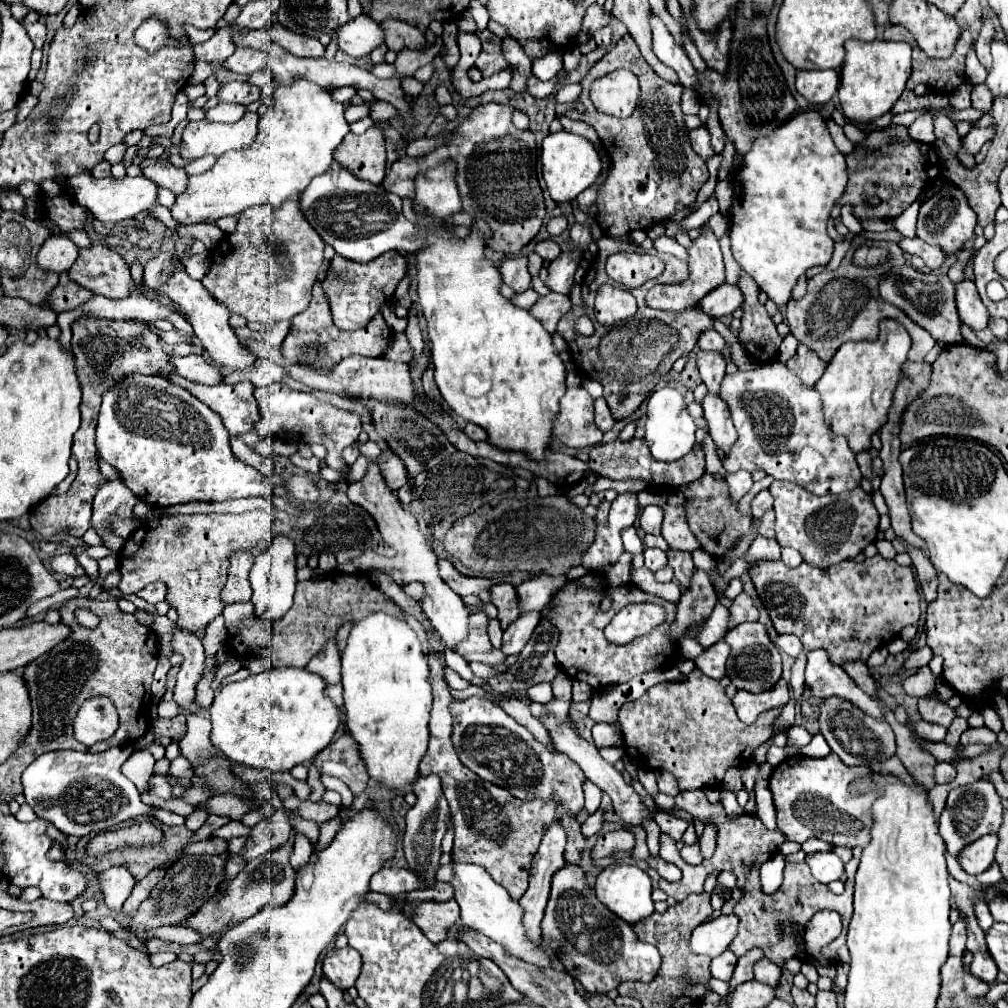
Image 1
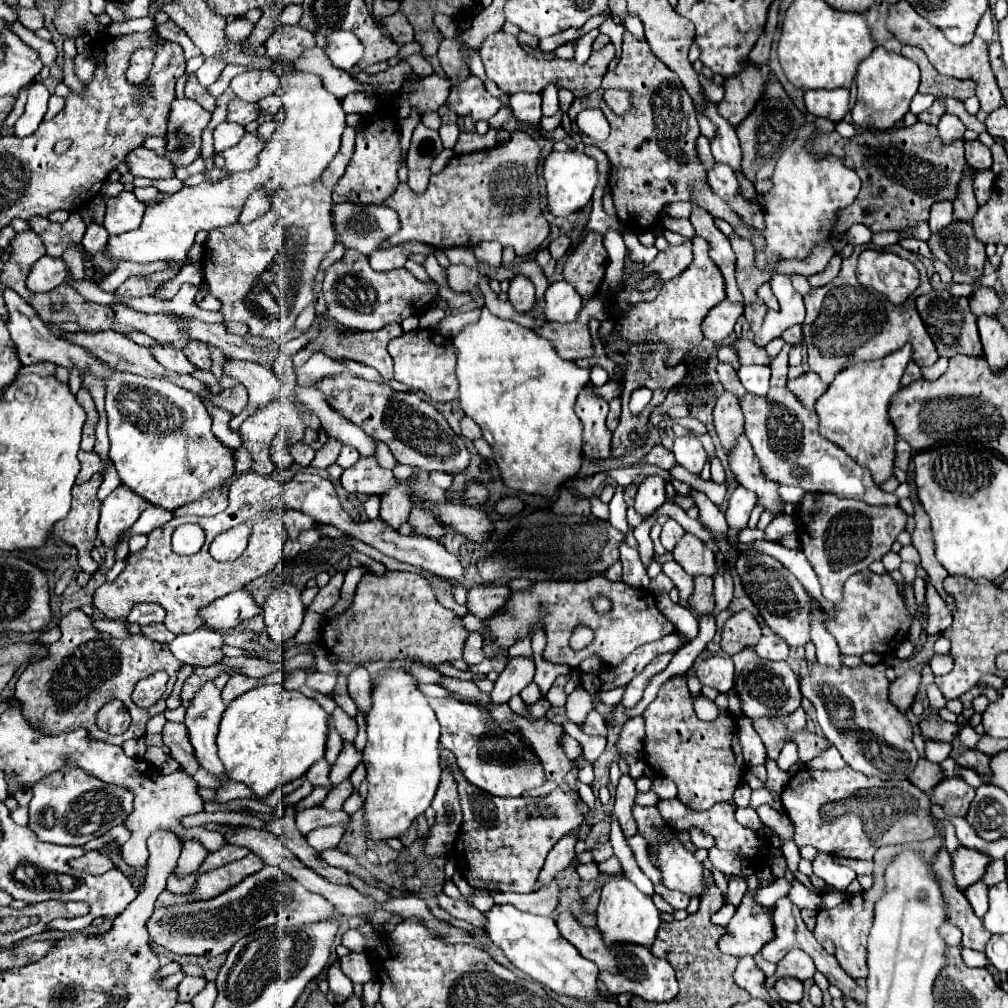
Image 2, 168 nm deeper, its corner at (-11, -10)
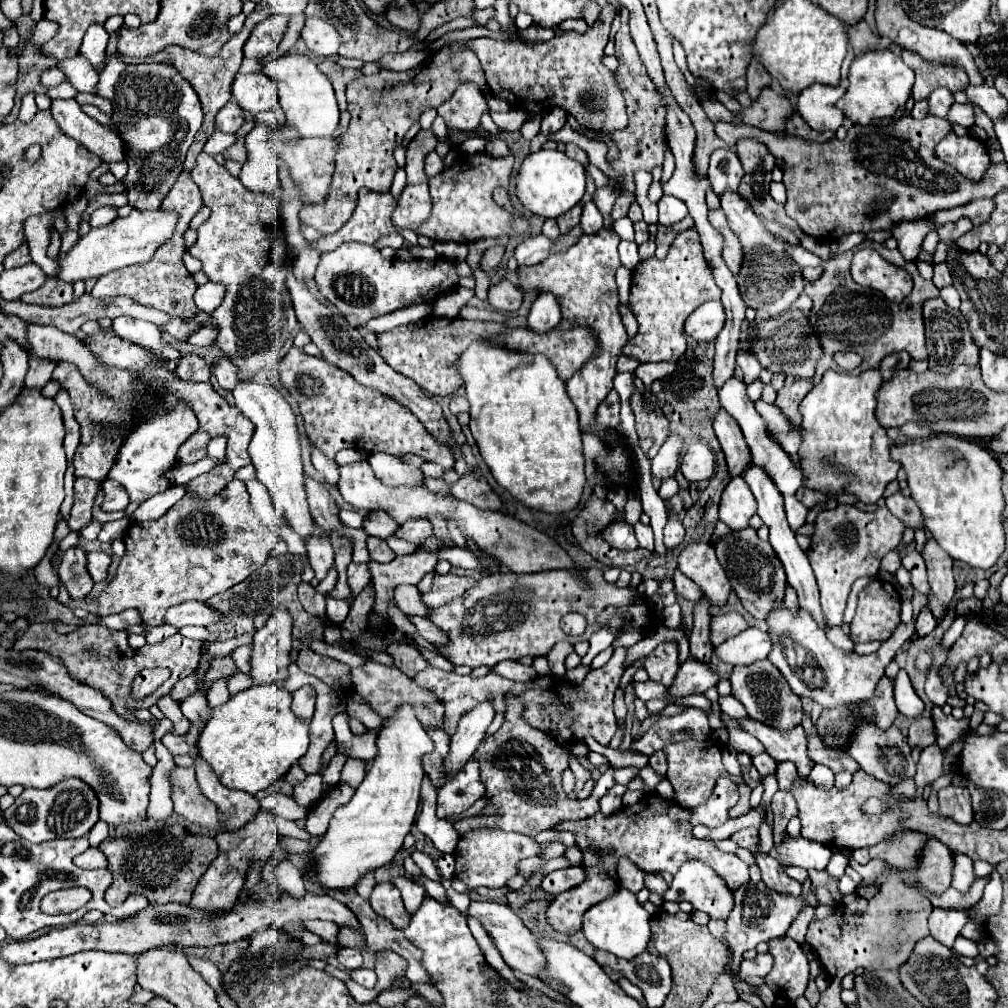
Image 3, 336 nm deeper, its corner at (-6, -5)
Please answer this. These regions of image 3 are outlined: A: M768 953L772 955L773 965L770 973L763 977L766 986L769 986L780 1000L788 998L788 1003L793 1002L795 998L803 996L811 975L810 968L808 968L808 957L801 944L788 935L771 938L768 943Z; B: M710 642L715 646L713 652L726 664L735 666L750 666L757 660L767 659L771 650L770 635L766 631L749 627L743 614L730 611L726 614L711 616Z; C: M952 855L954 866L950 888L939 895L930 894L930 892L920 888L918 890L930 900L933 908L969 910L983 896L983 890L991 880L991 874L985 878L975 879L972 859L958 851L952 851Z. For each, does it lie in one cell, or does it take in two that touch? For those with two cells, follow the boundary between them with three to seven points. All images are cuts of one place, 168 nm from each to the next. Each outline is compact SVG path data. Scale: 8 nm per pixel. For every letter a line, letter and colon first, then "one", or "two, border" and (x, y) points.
A: one
B: two, border (748, 626), (732, 636), (715, 647)
C: two, border (975, 879), (966, 892), (961, 892), (951, 886)

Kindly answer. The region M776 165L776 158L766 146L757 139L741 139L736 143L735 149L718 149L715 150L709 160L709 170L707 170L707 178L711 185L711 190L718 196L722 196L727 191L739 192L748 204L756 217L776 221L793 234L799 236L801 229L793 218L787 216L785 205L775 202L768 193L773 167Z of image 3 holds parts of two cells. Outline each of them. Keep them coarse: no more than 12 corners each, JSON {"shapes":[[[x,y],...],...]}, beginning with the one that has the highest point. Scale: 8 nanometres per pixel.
{"shapes":[[[741,139],[745,173],[737,192],[756,217],[782,224],[799,236],[785,205],[768,193],[776,158],[757,139]],[[733,149],[711,154],[707,178],[718,196],[739,190],[744,174]]]}

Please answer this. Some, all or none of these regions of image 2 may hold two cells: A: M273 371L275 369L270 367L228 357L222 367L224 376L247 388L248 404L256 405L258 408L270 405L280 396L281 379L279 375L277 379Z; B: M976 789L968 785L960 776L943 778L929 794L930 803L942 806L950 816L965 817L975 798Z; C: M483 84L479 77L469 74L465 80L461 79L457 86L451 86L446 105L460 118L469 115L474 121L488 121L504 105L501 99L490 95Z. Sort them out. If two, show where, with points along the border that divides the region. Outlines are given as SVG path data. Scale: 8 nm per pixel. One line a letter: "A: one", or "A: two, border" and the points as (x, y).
A: one
B: one
C: one

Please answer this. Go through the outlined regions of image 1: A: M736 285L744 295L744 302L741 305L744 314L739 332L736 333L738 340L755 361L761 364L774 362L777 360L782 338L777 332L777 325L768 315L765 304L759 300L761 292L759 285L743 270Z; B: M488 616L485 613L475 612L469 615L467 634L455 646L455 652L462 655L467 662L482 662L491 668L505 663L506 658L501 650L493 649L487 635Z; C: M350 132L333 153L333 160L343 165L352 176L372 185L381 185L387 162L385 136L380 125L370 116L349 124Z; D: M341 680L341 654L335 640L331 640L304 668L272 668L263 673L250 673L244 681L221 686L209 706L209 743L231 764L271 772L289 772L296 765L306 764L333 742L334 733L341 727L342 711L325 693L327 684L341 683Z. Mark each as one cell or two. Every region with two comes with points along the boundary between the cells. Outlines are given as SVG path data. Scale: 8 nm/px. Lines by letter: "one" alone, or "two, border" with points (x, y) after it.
A: one
B: two, border (492, 647), (487, 652), (469, 652), (462, 655)
C: two, border (376, 124), (370, 126), (361, 134), (350, 132)
D: two, border (302, 668), (320, 676), (327, 683)

